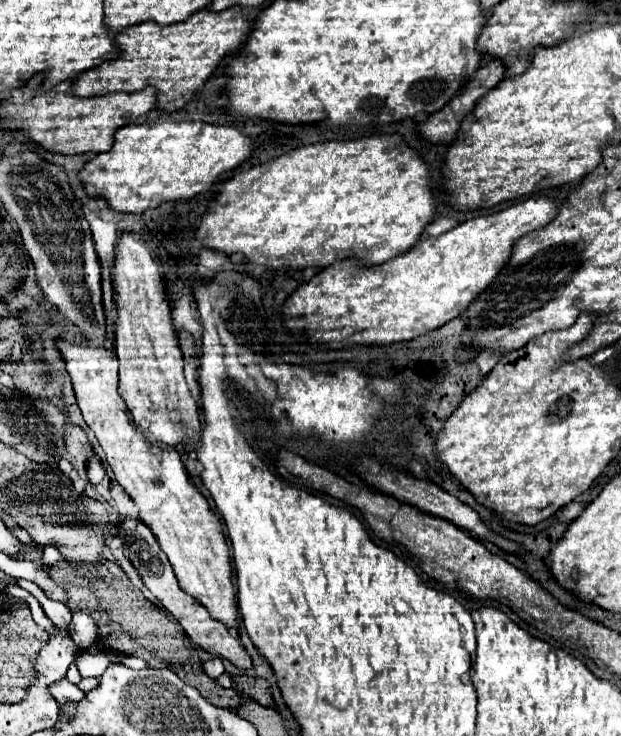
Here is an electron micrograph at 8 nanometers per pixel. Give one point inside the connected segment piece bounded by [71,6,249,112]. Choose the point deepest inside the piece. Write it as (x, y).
(176, 60)

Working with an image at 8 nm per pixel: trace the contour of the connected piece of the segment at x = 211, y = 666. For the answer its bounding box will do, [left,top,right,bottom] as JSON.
[203,658,225,680]

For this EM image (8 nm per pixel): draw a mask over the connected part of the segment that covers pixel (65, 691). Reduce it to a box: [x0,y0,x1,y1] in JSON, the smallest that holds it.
[49,680,85,704]

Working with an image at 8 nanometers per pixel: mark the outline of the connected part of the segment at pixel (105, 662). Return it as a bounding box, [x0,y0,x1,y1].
[77,652,111,678]

